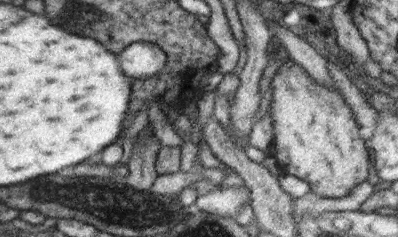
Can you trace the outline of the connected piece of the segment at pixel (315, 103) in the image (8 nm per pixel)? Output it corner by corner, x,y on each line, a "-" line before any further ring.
287,59
278,68
271,82
271,114
274,147
271,155
280,167
296,177
309,179
312,191
320,198
340,199
350,194
351,190
367,180
370,175
370,161
365,141
360,139
356,117
350,106
344,101
340,91
330,91
328,87
316,83
298,63

